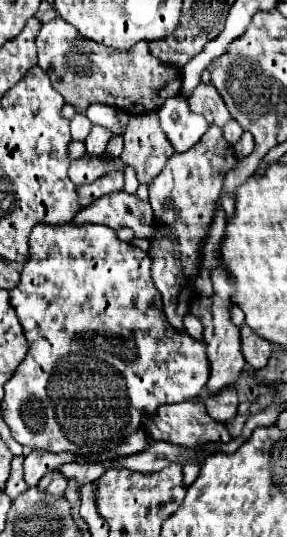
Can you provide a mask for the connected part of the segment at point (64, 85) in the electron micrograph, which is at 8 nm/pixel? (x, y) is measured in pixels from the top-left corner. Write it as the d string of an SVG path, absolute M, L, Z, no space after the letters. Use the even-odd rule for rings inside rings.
M56 17L42 25L36 45L40 67L76 113L86 113L94 103L110 105L128 115L158 111L168 97L178 97L182 91L180 71L152 57L150 41L140 41L132 49L112 49L82 37L74 25Z

